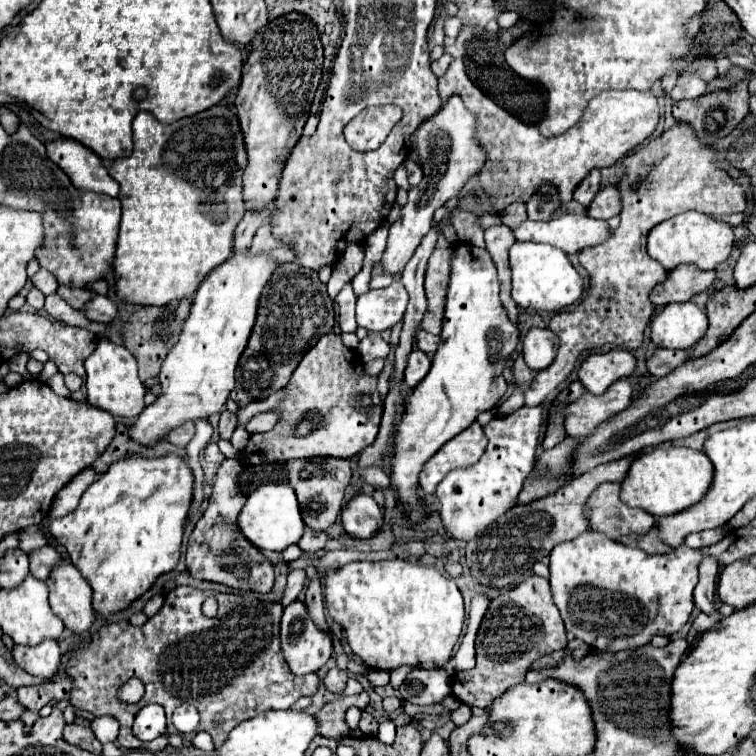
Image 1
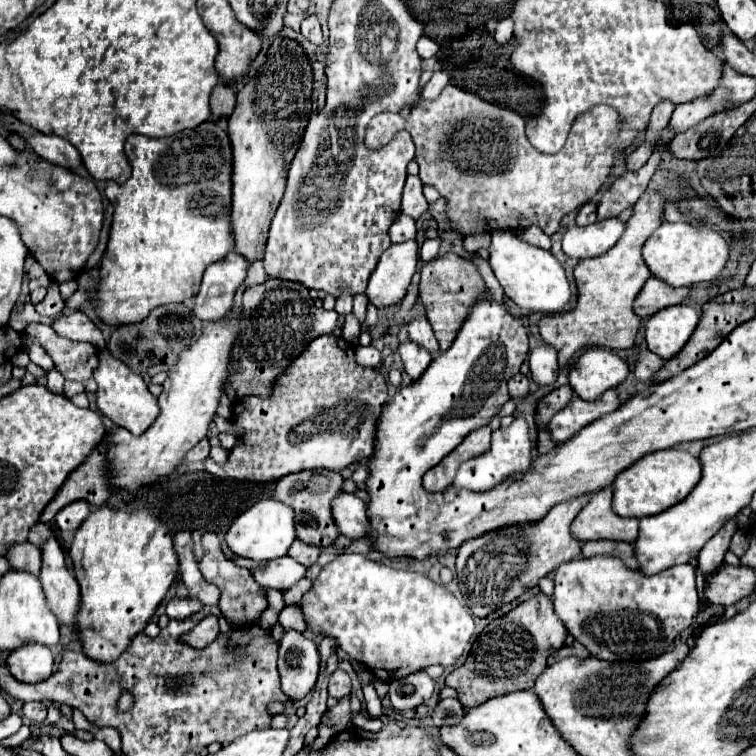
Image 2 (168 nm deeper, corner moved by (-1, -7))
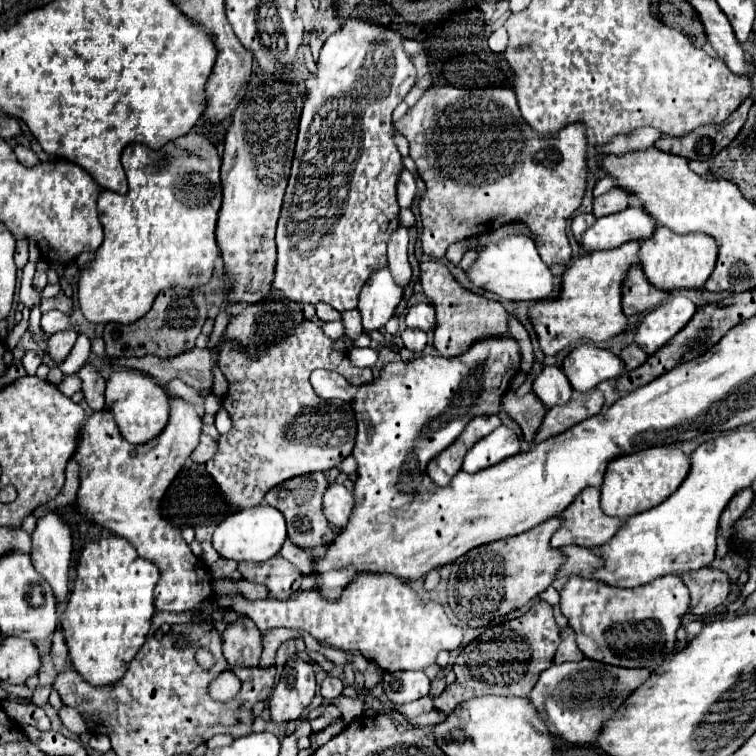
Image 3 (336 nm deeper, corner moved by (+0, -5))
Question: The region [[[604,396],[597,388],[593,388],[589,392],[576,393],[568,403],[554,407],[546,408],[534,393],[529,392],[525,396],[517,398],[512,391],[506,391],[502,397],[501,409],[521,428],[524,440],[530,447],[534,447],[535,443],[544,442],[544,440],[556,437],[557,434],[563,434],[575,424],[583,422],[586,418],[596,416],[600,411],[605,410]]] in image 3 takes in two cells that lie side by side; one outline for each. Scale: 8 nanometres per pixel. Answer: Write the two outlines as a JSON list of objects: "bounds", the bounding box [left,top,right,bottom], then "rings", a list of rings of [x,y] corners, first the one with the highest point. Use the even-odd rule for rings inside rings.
[{"bounds":[534,388,605,443],"rings":[[[593,388],[589,392],[574,394],[566,404],[550,407],[534,435],[535,443],[563,434],[575,424],[596,416],[605,410],[604,400],[602,392]]]},{"bounds":[501,391,546,447],"rings":[[[506,391],[502,397],[501,409],[521,428],[524,440],[534,447],[534,435],[546,415],[546,405],[542,404],[534,393],[517,398],[512,391]]]}]

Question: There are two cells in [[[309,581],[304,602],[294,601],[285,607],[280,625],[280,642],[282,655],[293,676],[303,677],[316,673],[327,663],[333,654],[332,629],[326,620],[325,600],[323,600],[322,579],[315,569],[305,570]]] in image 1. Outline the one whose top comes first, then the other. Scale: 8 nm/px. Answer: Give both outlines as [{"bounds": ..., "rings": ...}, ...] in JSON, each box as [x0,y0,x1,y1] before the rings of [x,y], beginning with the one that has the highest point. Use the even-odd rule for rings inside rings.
[{"bounds":[304,569,332,634],"rings":[[[315,569],[305,570],[307,575],[307,580],[309,581],[306,597],[304,599],[304,604],[306,605],[306,610],[309,611],[310,617],[315,622],[318,630],[331,634],[332,629],[326,620],[325,615],[325,600],[323,600],[323,586],[322,579],[317,575]]]},{"bounds":[279,600,333,677],"rings":[[[299,600],[285,607],[279,633],[282,655],[293,676],[303,677],[310,673],[316,673],[333,654],[331,634],[318,630],[309,611],[306,610],[306,605]]]}]

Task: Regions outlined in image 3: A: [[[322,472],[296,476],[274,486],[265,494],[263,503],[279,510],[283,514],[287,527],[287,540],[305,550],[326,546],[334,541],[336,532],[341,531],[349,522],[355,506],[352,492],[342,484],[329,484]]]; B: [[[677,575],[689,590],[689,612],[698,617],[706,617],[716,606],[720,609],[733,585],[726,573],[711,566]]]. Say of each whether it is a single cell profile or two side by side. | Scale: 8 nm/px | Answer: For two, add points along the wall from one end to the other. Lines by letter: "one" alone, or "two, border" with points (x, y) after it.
A: two, border (329, 484), (322, 496), (321, 506), (325, 519), (335, 532)
B: one

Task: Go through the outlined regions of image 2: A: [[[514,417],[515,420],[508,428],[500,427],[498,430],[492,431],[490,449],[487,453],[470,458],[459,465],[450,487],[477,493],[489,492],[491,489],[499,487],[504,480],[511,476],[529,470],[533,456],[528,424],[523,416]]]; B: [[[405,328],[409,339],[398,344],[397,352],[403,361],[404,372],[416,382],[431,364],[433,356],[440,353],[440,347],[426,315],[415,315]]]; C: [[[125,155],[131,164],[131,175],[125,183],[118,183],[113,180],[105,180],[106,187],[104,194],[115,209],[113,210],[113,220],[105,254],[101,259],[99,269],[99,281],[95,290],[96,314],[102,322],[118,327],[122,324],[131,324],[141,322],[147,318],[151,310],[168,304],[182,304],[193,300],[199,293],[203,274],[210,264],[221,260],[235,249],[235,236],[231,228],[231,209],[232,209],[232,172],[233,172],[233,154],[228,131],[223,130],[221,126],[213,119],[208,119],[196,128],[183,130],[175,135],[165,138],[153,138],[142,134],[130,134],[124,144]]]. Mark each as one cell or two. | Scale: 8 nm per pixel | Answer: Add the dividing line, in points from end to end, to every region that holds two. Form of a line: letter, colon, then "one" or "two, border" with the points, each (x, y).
A: one
B: two, border (409, 339), (424, 347), (433, 355)
C: one

